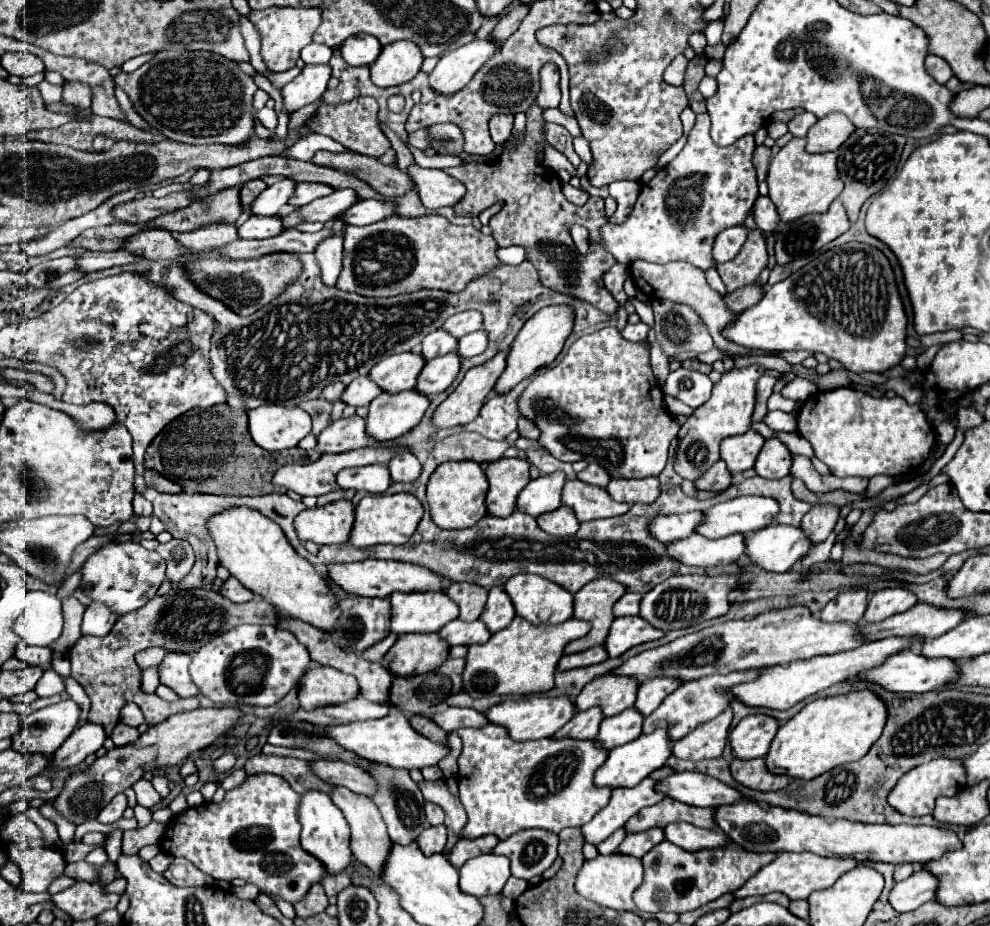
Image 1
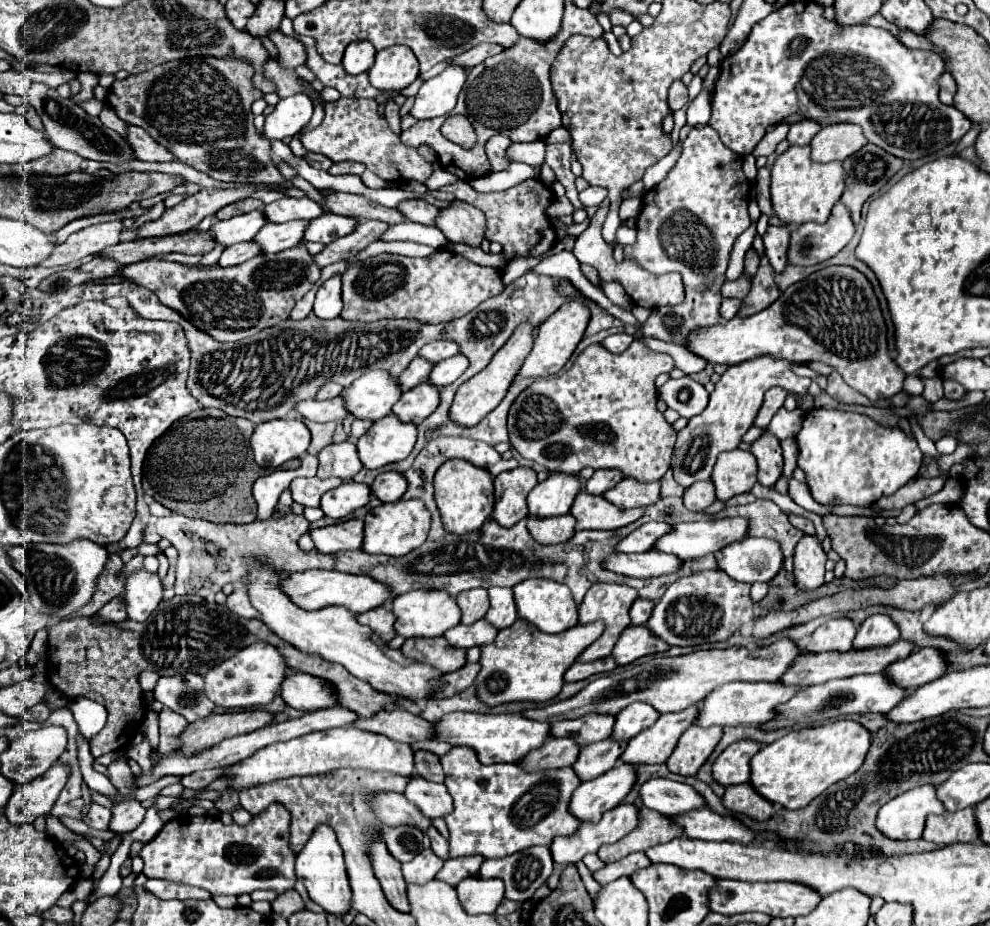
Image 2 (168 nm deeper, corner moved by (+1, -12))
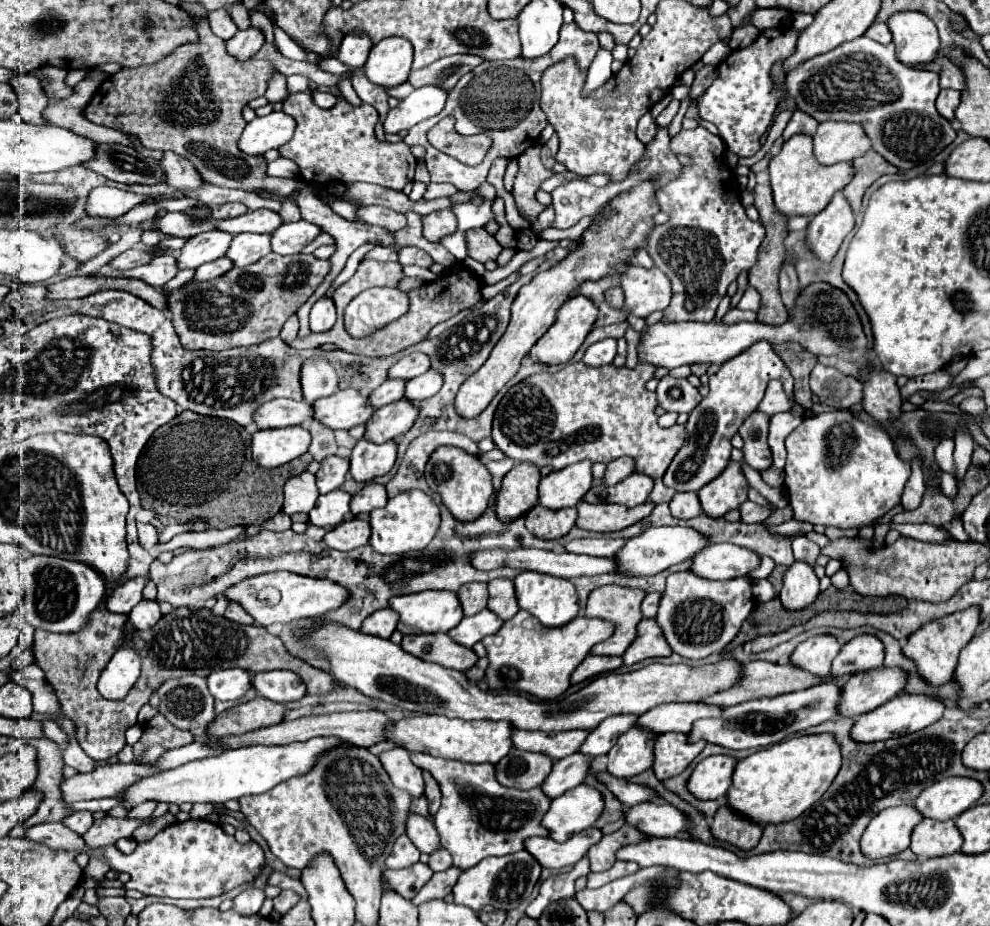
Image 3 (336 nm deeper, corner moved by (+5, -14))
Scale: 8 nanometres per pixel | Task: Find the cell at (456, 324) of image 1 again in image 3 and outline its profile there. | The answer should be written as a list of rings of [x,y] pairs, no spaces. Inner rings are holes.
[[[418,351],[418,353],[410,353],[410,355],[402,357],[402,359],[388,371],[388,377],[410,381],[410,379],[426,373],[426,371],[430,369],[430,363],[432,363],[432,361],[430,361],[430,357],[428,357],[426,353],[420,353],[420,351]]]

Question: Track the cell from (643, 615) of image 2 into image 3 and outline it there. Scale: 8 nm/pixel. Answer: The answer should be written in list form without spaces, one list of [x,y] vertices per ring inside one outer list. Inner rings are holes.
[[[648,593],[642,601],[642,617],[654,619],[658,611],[658,603],[660,603],[660,593]]]

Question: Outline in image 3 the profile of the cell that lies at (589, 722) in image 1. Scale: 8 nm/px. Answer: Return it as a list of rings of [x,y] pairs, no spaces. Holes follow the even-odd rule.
[[[514,749],[502,763],[496,765],[498,781],[506,787],[530,789],[542,785],[552,771],[552,759],[544,753],[530,753]]]

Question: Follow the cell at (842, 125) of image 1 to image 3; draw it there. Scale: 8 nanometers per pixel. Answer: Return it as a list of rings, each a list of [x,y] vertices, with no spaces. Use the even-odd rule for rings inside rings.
[[[826,121],[814,135],[814,157],[822,165],[852,161],[870,151],[870,139],[858,123]]]

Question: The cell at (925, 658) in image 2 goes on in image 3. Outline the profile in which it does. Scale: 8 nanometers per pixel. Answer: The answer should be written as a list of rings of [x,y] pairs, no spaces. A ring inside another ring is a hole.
[[[878,667],[862,673],[854,673],[842,685],[840,715],[854,717],[868,713],[888,699],[896,697],[908,683],[908,673],[900,667]]]

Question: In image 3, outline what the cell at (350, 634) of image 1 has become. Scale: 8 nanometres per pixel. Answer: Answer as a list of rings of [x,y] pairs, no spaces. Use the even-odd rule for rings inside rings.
[[[386,607],[386,609],[374,611],[370,617],[366,617],[362,623],[362,631],[378,635],[382,639],[390,639],[390,635],[396,631],[396,623],[398,623],[398,613],[392,611],[390,607]]]

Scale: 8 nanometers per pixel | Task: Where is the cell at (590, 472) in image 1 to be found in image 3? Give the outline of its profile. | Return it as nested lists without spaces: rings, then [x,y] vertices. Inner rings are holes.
[[[614,459],[612,463],[608,463],[606,473],[604,473],[604,483],[606,485],[614,485],[618,481],[622,481],[626,475],[630,475],[634,471],[634,461],[632,459]]]

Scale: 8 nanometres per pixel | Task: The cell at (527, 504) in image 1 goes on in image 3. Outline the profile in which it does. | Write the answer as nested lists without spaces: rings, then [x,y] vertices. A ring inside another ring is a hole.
[[[574,463],[542,477],[538,487],[538,505],[546,509],[574,507],[592,485],[592,463]]]

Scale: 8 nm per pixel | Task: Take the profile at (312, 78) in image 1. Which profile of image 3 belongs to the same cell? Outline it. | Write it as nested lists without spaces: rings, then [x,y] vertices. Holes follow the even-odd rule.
[[[272,111],[266,117],[256,117],[250,121],[238,141],[240,149],[248,155],[260,155],[268,149],[278,149],[288,143],[294,135],[296,121],[284,111]]]

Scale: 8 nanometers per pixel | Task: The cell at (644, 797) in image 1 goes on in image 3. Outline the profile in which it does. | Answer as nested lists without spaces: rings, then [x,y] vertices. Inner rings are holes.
[[[588,827],[580,833],[574,833],[568,841],[558,843],[552,837],[530,837],[526,841],[526,851],[534,855],[534,859],[548,869],[562,869],[568,865],[576,865],[592,845],[602,839],[602,829]]]

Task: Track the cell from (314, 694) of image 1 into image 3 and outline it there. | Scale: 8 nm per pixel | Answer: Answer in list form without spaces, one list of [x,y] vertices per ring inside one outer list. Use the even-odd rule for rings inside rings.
[[[266,671],[254,675],[254,689],[274,701],[274,703],[292,703],[300,701],[306,695],[304,681],[294,671]]]

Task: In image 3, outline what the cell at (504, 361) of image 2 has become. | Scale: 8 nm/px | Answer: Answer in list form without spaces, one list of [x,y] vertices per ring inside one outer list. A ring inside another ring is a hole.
[[[640,183],[638,187],[630,189],[628,193],[614,199],[614,203],[608,203],[602,211],[604,219],[596,225],[592,225],[582,235],[580,247],[570,253],[564,261],[554,265],[548,271],[536,273],[534,279],[524,285],[512,305],[512,319],[506,329],[506,335],[496,343],[494,351],[486,359],[486,363],[470,375],[456,395],[456,413],[464,419],[478,417],[490,401],[496,397],[496,393],[518,373],[520,361],[524,355],[528,355],[530,347],[546,333],[546,329],[554,323],[558,307],[574,293],[574,289],[588,279],[600,279],[608,273],[618,273],[622,267],[626,267],[628,259],[632,259],[634,249],[644,247],[644,239],[654,227],[652,217],[658,213],[658,203],[654,203],[654,191],[656,187],[652,183]]]

